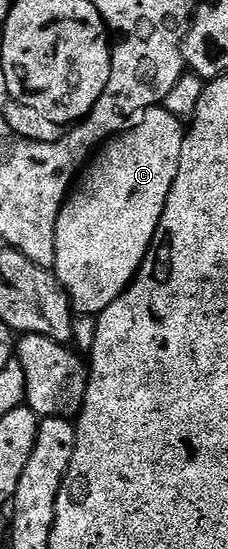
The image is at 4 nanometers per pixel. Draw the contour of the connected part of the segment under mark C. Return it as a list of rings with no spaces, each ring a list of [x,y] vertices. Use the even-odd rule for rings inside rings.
[[[163,106],[148,108],[146,112],[138,117],[137,122],[132,123],[126,131],[106,141],[94,153],[93,162],[88,163],[82,169],[81,175],[74,181],[73,187],[68,191],[67,199],[63,201],[63,205],[59,211],[59,217],[57,218],[57,226],[55,227],[55,267],[53,269],[53,275],[59,287],[67,293],[67,299],[70,303],[72,313],[79,315],[80,312],[83,316],[91,316],[90,318],[98,317],[100,312],[105,311],[130,286],[132,280],[135,279],[136,272],[139,271],[139,267],[143,265],[143,260],[147,256],[147,251],[151,245],[151,239],[154,238],[155,231],[159,225],[163,207],[169,198],[169,190],[179,173],[181,146],[183,145],[183,137],[185,135],[184,121],[182,124],[173,113],[166,112],[165,109],[166,107]]]

